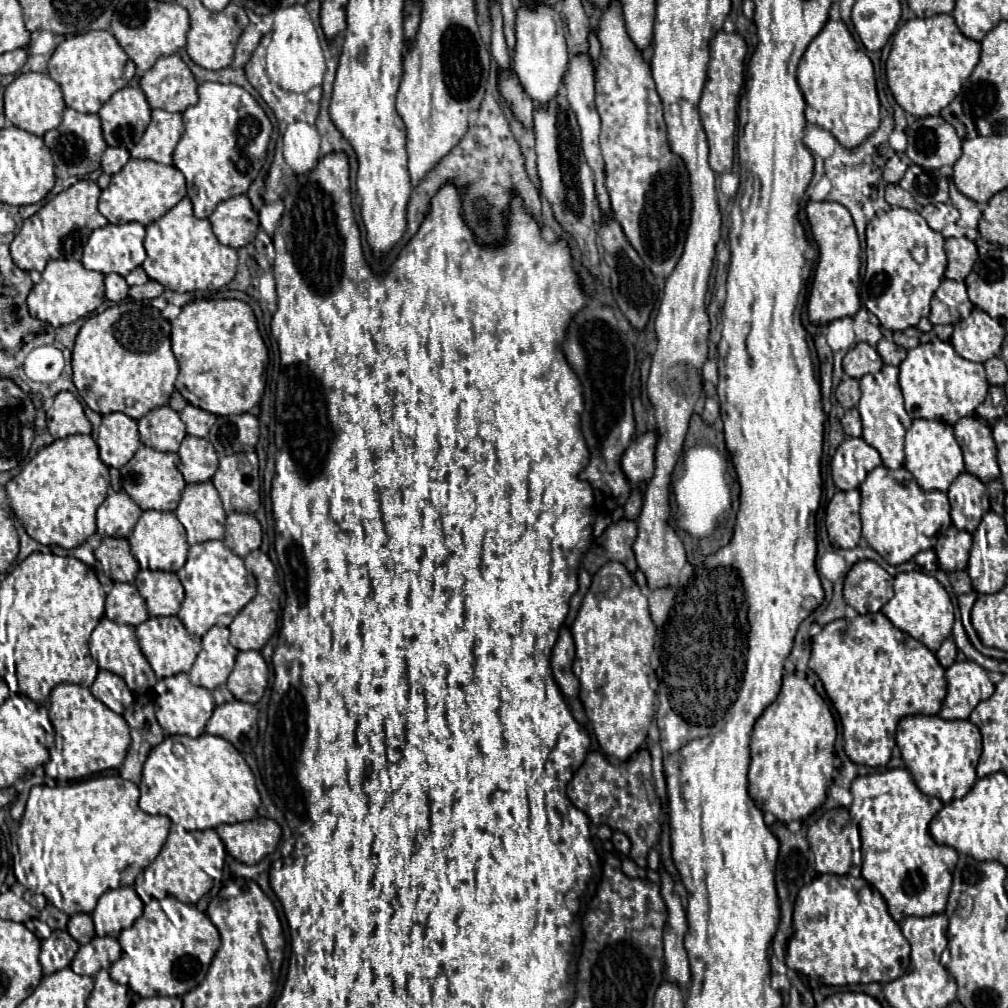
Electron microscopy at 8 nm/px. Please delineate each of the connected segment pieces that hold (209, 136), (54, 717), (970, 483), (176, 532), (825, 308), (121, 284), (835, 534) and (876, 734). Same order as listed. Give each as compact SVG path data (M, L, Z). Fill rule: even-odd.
M203 83L197 93L197 105L183 111L185 131L173 151L173 165L187 179L195 217L205 219L221 201L247 193L267 155L273 127L257 101L239 85Z
M61 683L51 691L49 719L55 730L55 744L50 750L44 769L46 775L58 782L68 783L105 769L117 769L129 749L129 725L127 721L105 707L83 685Z
M963 471L947 491L951 503L953 525L961 531L973 533L983 515L989 511L989 495L985 485L971 473Z
M143 511L133 533L129 535L131 553L142 569L159 569L159 571L179 571L187 561L187 535L183 535L183 525L175 519L175 513L169 511Z
M809 201L807 219L811 225L813 237L819 245L819 263L813 277L811 297L807 303L809 319L815 325L825 325L835 319L853 317L859 311L859 295L857 295L857 287L853 279L859 279L859 267L861 267L861 261L859 261L861 245L857 239L853 219L843 205L831 203L831 201L823 201L823 203Z
M117 273L105 275L105 297L109 301L115 301L115 303L123 301L123 299L127 299L127 293L129 293L129 285L121 275L117 275Z
M837 491L827 505L827 533L829 541L841 549L857 547L861 539L859 521L859 491Z
M881 611L857 615L853 619L843 617L827 623L823 631L813 639L809 667L823 681L823 687L839 713L843 725L845 753L853 763L859 765L885 767L891 759L899 719L905 715L937 715L945 701L945 669L939 665L935 653L931 653L911 635L895 629Z

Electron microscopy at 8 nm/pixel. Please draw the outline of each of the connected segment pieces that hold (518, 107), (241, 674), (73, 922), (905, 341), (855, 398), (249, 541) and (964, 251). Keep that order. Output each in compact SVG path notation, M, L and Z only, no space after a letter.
M499 69L499 91L511 107L515 119L525 127L533 129L533 101L525 93L519 77L513 69Z
M239 651L235 667L227 679L227 689L233 697L247 703L257 703L267 689L267 663L259 651Z
M79 913L79 915L69 917L67 931L69 931L69 935L71 935L79 945L89 943L89 941L95 937L95 927L93 927L91 915L87 915L87 913Z
M909 327L905 331L895 331L893 341L903 349L913 349L919 345L919 331L917 331L917 327Z
M843 377L839 387L837 387L837 401L841 403L843 409L851 409L851 407L857 407L859 399L861 399L861 389L859 389L859 381L853 379L853 377Z
M231 513L227 517L227 529L223 543L239 557L259 549L261 545L261 525L249 513Z
M967 237L947 239L945 251L947 251L947 261L949 261L944 274L945 278L953 279L953 281L965 281L965 277L969 275L969 271L973 269L975 261L977 261L975 243L969 241Z

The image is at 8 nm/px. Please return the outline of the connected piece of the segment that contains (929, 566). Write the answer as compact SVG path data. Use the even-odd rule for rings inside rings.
M927 549L927 551L917 553L915 561L917 561L917 565L919 565L923 571L927 571L927 573L933 571L933 569L937 569L937 559L935 559L935 551L933 551L933 549Z

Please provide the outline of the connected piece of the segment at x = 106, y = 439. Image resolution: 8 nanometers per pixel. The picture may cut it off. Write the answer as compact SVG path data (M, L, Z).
M109 413L103 417L97 435L97 447L99 457L107 467L119 469L129 463L139 445L141 441L135 419L127 417L125 413Z

